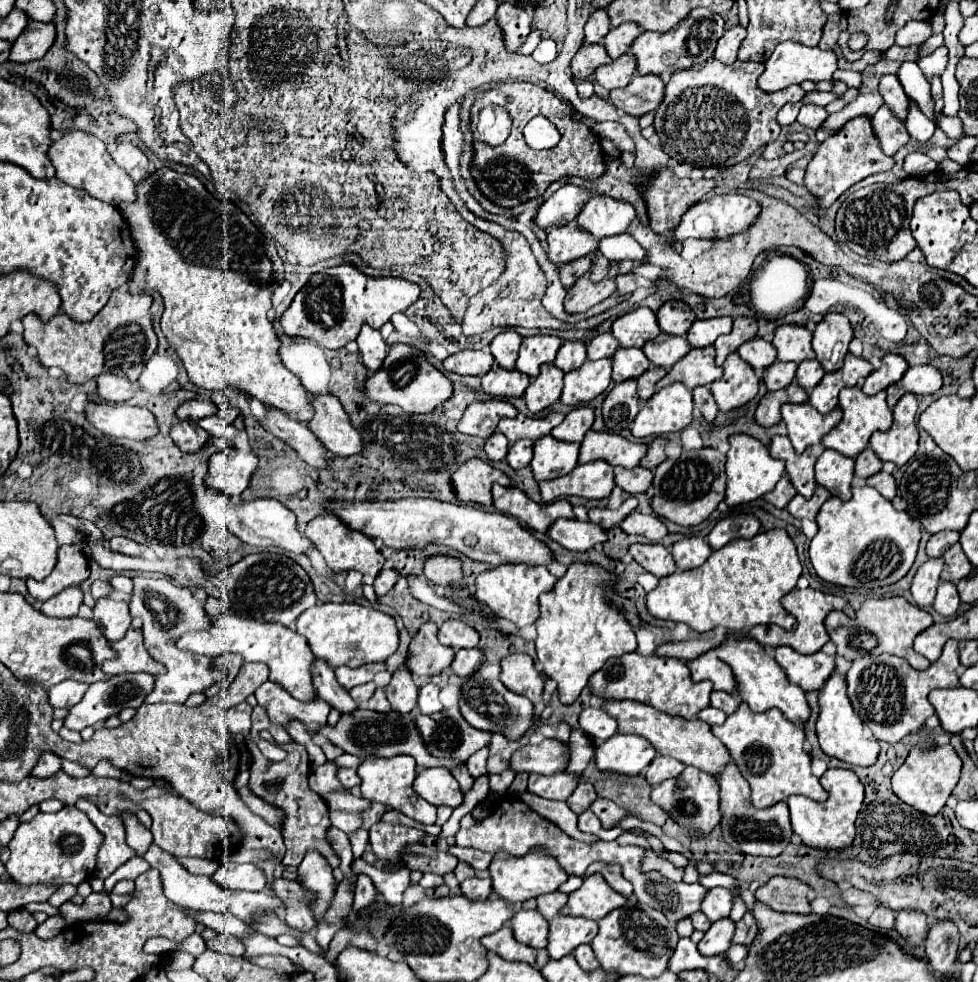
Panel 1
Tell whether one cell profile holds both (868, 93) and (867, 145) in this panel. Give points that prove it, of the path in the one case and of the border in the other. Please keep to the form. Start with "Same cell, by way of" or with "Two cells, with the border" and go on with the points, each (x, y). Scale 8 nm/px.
Two cells, with the border (836, 132), (838, 130), (841, 130), (843, 128), (843, 125), (847, 124), (847, 121), (850, 121), (855, 117), (867, 116), (870, 118)

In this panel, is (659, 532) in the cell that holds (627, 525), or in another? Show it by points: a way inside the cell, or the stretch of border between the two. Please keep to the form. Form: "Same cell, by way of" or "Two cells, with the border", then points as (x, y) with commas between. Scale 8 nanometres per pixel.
Same cell, by way of (653, 529)

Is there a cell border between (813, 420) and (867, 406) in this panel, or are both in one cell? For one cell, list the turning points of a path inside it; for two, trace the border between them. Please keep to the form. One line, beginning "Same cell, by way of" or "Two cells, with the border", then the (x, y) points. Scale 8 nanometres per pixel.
Two cells, with the border (820, 443), (822, 438), (829, 431), (832, 431), (835, 425), (838, 425), (842, 419), (842, 411), (838, 406)

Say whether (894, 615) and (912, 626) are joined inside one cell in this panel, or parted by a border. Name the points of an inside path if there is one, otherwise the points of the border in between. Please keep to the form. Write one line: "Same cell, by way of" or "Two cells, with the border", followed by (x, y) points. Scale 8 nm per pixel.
Same cell, by way of (909, 624)

